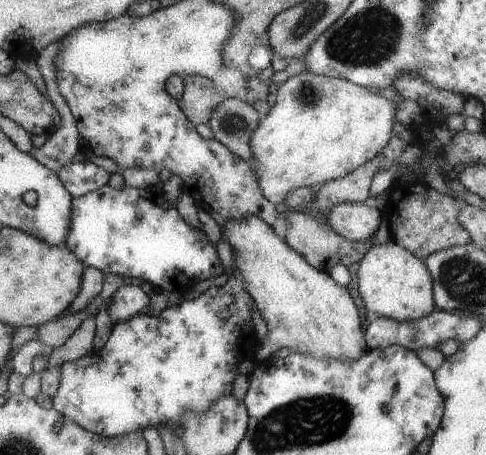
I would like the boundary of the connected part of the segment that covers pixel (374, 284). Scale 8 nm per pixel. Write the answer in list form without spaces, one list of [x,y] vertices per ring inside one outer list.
[[[390,239],[382,246],[372,246],[357,270],[358,291],[366,309],[394,322],[412,322],[429,316],[436,309],[429,268],[421,258]]]

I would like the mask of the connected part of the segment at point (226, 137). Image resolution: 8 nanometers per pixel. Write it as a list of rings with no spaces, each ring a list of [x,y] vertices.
[[[228,97],[213,108],[207,125],[212,129],[214,139],[242,160],[250,162],[254,158],[250,140],[258,130],[260,120],[251,104]]]

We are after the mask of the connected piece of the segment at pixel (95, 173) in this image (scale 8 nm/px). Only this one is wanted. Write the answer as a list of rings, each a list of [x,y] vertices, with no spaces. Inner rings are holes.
[[[77,158],[57,170],[57,175],[66,190],[78,198],[104,186],[112,174],[87,159]]]

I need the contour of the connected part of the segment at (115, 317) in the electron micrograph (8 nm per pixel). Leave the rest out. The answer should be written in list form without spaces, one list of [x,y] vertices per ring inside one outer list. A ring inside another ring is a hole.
[[[119,284],[109,306],[112,323],[123,322],[150,305],[151,297],[139,286]]]

